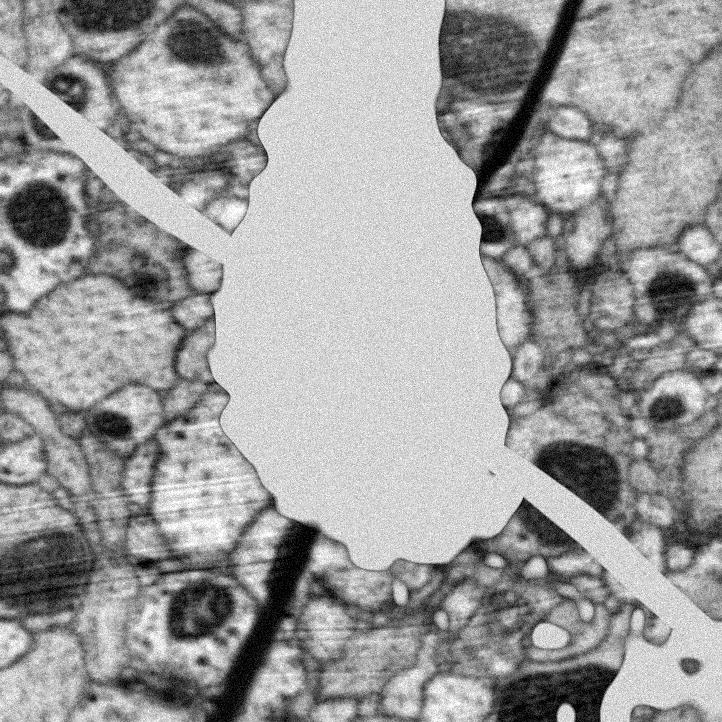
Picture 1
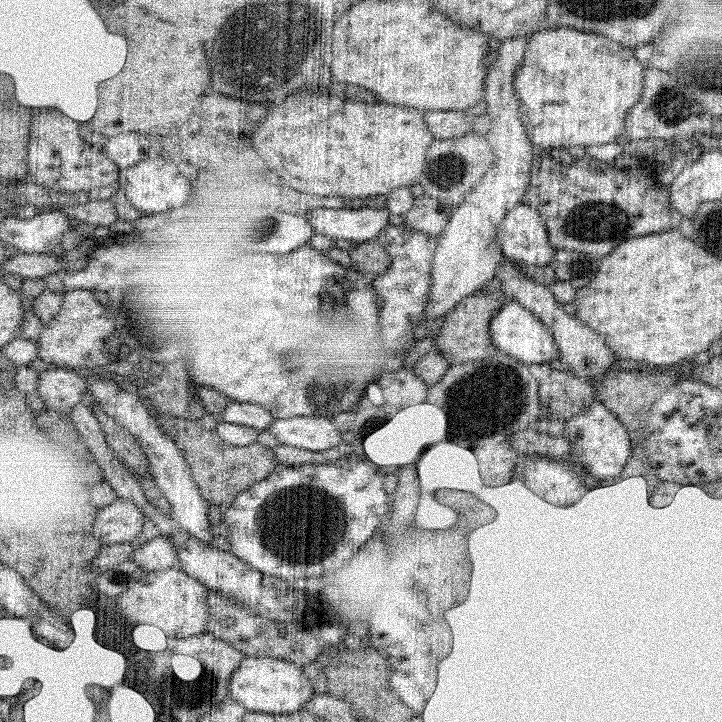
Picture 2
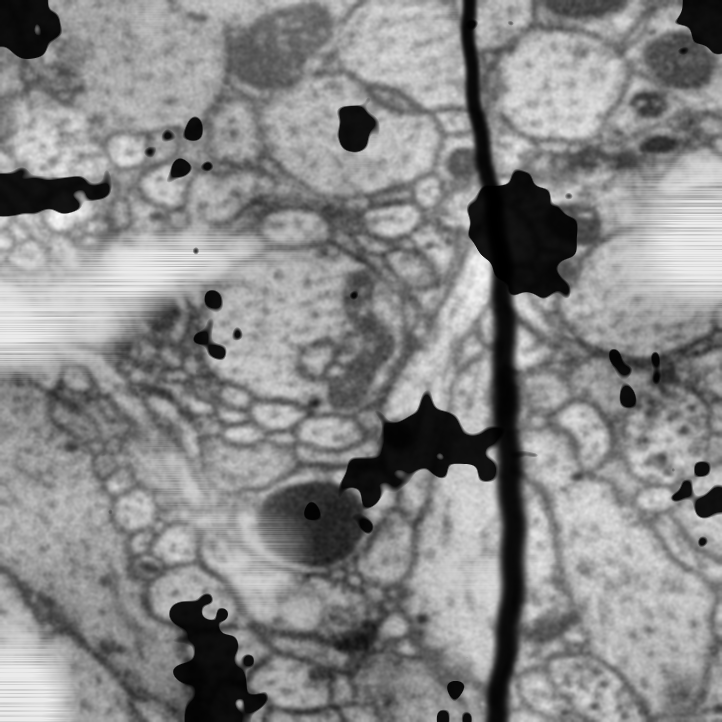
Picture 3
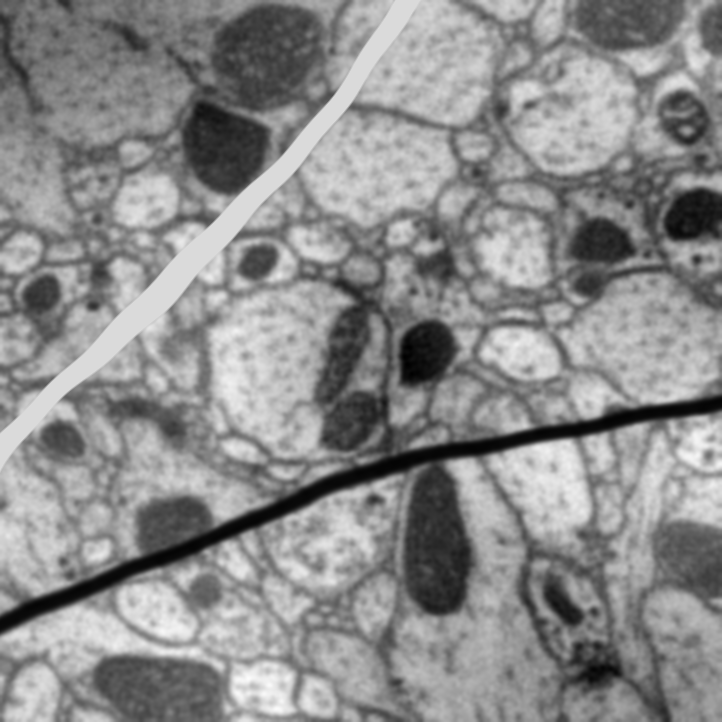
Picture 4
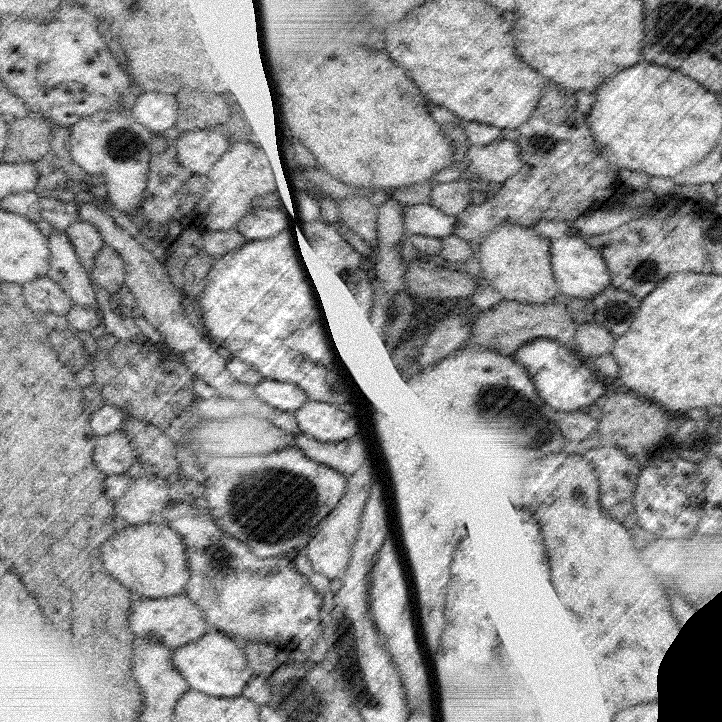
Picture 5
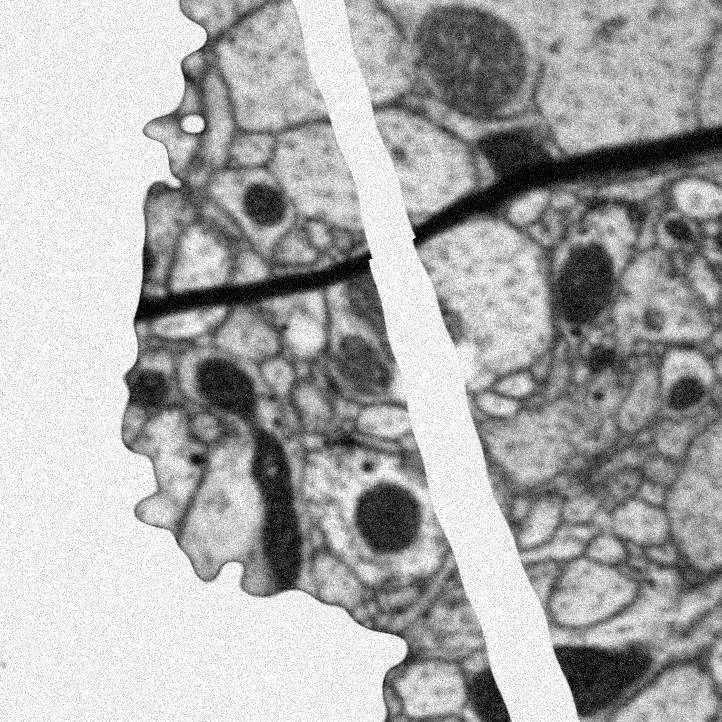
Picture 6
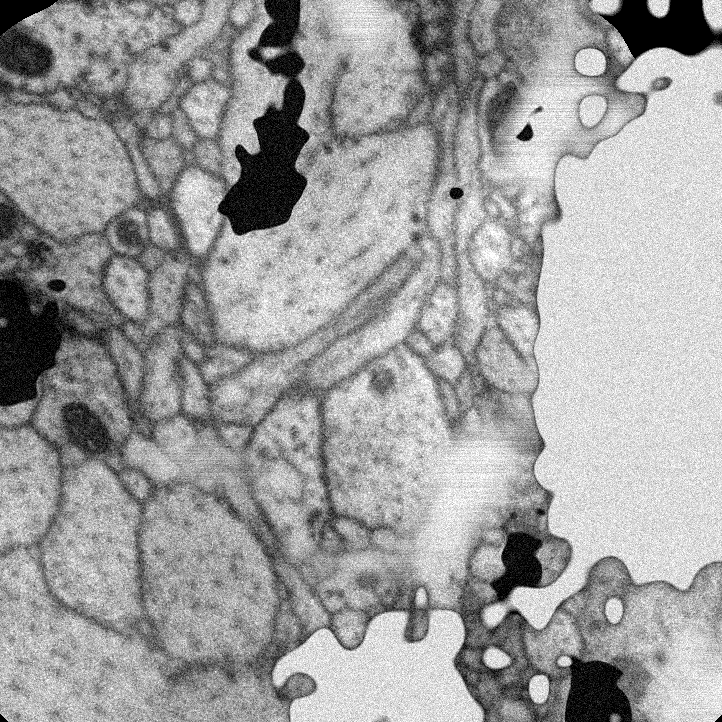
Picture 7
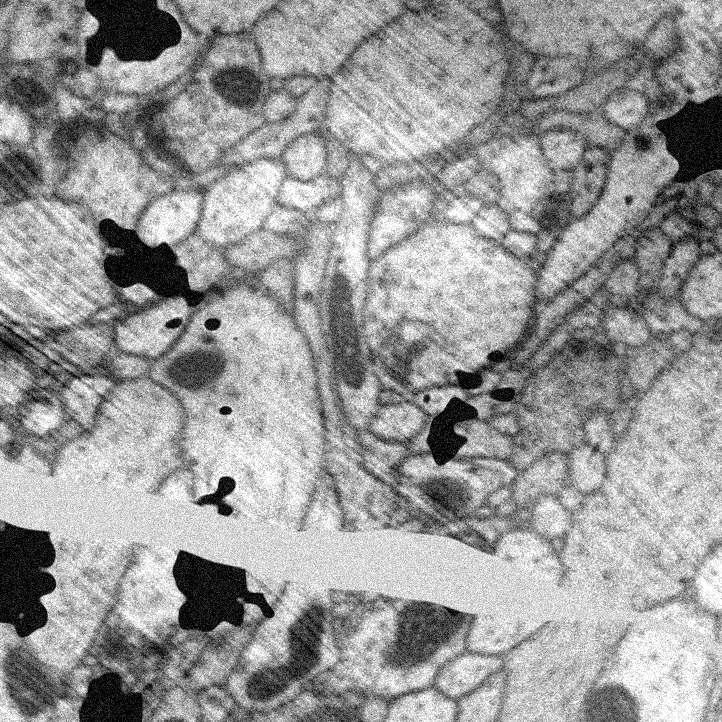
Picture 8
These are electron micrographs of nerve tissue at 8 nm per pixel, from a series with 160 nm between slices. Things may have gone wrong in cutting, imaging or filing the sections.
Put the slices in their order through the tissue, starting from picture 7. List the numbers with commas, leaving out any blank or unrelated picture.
7, 8, 5, 3, 2, 6, 4, 1

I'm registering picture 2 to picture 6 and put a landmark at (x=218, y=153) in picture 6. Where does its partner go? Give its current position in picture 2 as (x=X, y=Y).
(x=490, y=131)

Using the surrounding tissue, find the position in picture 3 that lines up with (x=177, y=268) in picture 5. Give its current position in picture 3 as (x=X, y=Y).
(x=173, y=301)

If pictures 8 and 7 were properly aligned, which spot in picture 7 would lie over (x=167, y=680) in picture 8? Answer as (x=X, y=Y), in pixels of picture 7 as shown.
(x=458, y=20)

